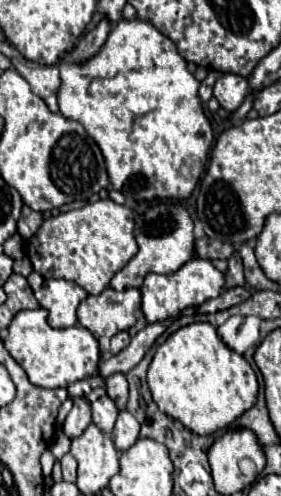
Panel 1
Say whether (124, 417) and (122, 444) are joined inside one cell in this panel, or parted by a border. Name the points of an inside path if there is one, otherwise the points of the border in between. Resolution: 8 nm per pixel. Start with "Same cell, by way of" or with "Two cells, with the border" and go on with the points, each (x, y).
Same cell, by way of (132, 432)

